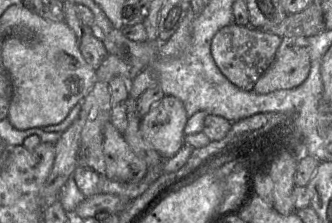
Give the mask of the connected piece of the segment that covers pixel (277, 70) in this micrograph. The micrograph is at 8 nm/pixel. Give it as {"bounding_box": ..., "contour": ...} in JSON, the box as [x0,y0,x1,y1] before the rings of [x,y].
{"bounding_box":[253,37,311,94],"contour":[[[283,37],[274,59],[260,76],[253,90],[258,94],[294,88],[305,81],[311,61],[307,37]]]}

